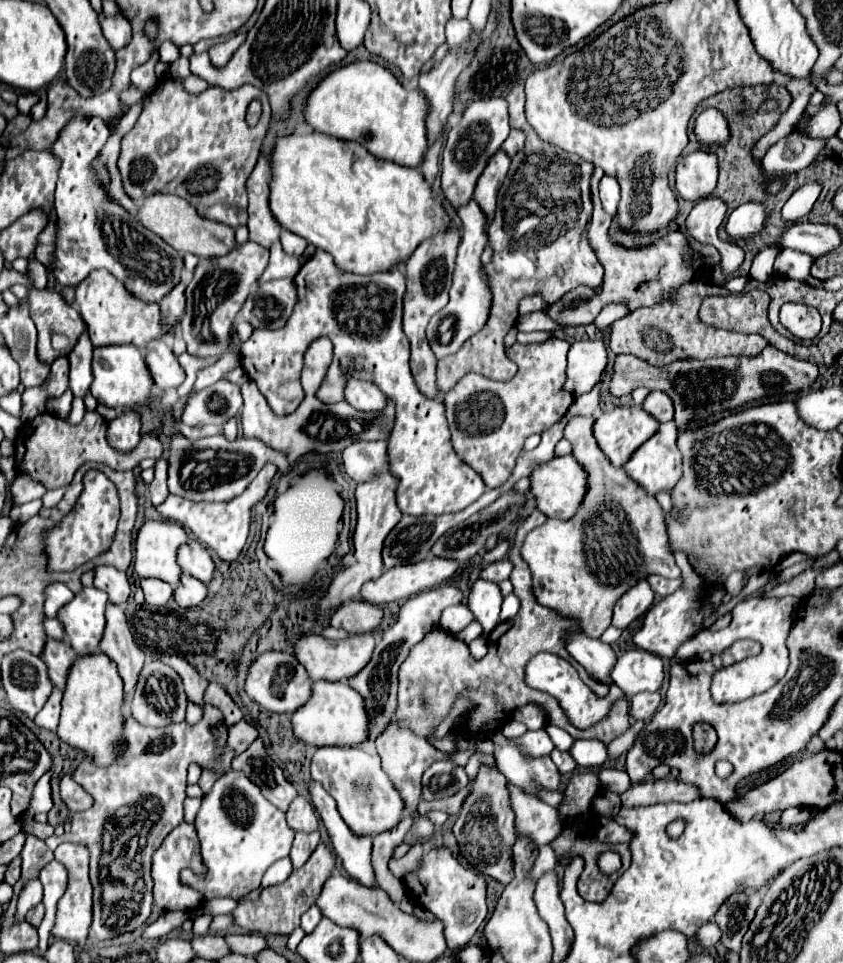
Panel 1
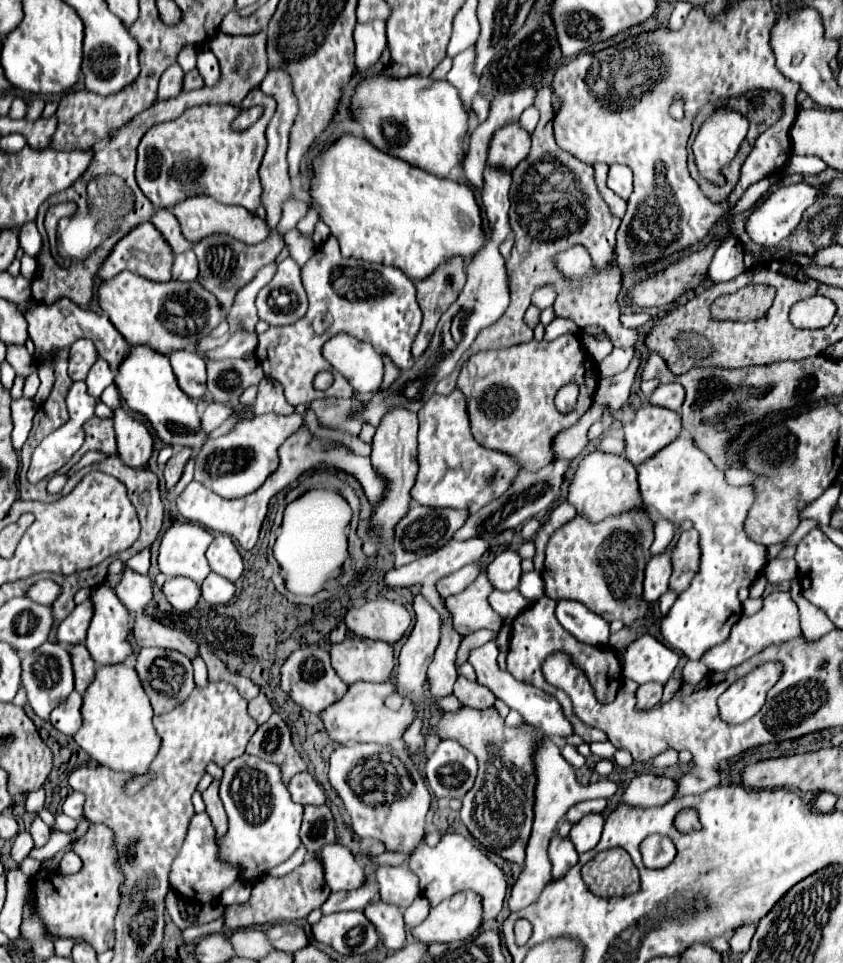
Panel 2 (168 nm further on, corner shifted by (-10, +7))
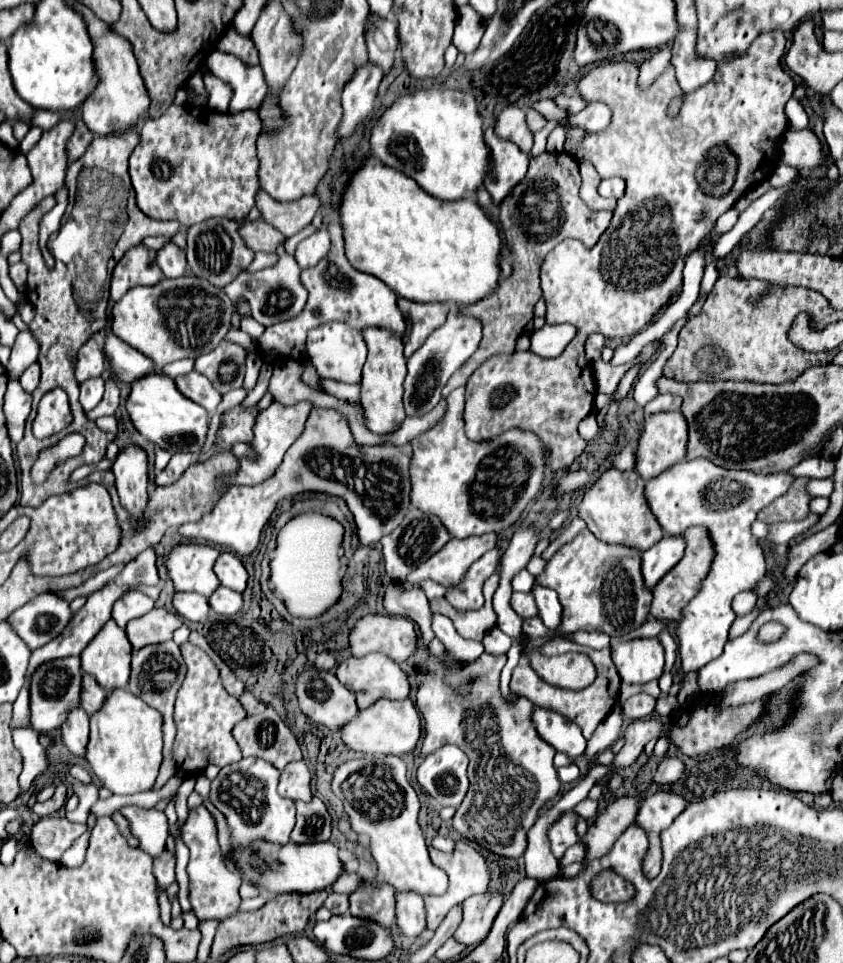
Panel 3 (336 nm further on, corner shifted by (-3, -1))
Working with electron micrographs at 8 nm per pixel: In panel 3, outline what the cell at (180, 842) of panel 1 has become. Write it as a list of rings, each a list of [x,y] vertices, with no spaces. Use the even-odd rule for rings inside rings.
[[[199,804],[197,808],[189,810],[189,818],[185,820],[181,832],[183,832],[183,842],[191,852],[187,872],[189,872],[189,900],[193,904],[195,916],[199,920],[219,920],[219,922],[233,916],[241,904],[241,898],[239,898],[241,874],[225,866],[225,860],[217,842],[215,818],[205,804]]]

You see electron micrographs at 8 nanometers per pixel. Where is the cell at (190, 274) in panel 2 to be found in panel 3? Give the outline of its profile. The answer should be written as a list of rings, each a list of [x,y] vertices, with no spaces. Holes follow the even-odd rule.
[[[167,242],[161,250],[157,250],[157,266],[163,270],[167,278],[177,278],[187,274],[185,250],[177,248],[173,242]]]

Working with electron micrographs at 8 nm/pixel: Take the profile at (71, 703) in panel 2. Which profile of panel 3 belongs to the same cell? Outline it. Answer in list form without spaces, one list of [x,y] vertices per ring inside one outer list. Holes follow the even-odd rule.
[[[75,708],[75,712],[69,714],[65,724],[61,726],[61,738],[71,754],[81,758],[85,756],[89,742],[89,716],[83,708]]]

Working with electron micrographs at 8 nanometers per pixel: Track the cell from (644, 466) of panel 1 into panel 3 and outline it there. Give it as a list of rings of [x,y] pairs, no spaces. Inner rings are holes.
[[[683,460],[645,484],[649,506],[667,534],[677,536],[689,526],[705,526],[709,528],[717,552],[709,576],[693,602],[683,610],[683,620],[677,624],[683,672],[699,670],[721,656],[729,626],[735,620],[735,612],[731,610],[733,596],[751,590],[751,586],[755,586],[767,572],[763,546],[757,538],[749,536],[749,524],[763,506],[769,506],[775,498],[783,496],[793,482],[795,476],[789,472],[757,474],[747,470],[727,470],[709,460]]]

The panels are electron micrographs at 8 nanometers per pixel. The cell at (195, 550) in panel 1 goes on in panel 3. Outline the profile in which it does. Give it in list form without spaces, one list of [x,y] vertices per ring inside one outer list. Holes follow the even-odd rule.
[[[223,552],[219,558],[217,558],[217,564],[213,568],[217,572],[217,578],[221,580],[223,586],[235,590],[235,592],[243,592],[247,588],[247,570],[243,566],[243,562],[231,554],[231,552]]]

